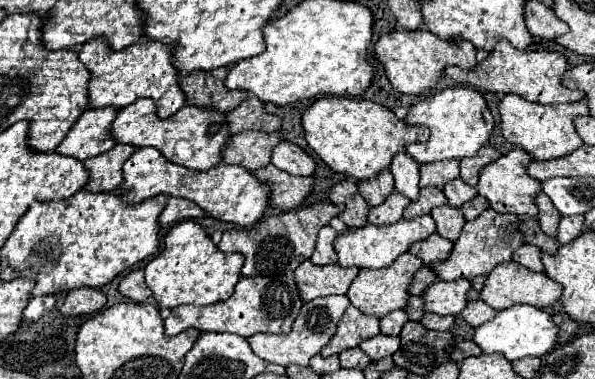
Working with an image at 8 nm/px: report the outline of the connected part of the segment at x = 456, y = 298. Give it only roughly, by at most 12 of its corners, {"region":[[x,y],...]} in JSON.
{"region":[[467,278],[437,280],[423,292],[423,310],[457,316],[467,304]]}

